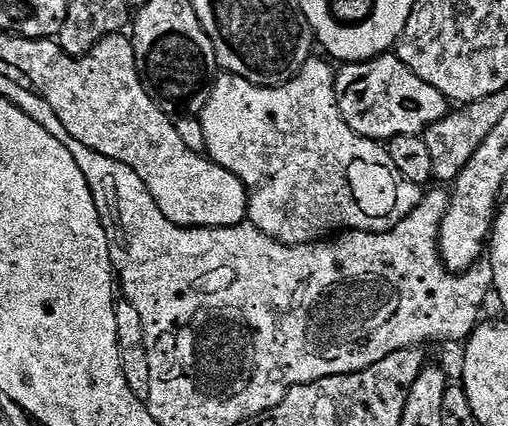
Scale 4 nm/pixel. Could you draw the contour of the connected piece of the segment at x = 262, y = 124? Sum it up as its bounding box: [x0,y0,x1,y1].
[198,58,398,245]

